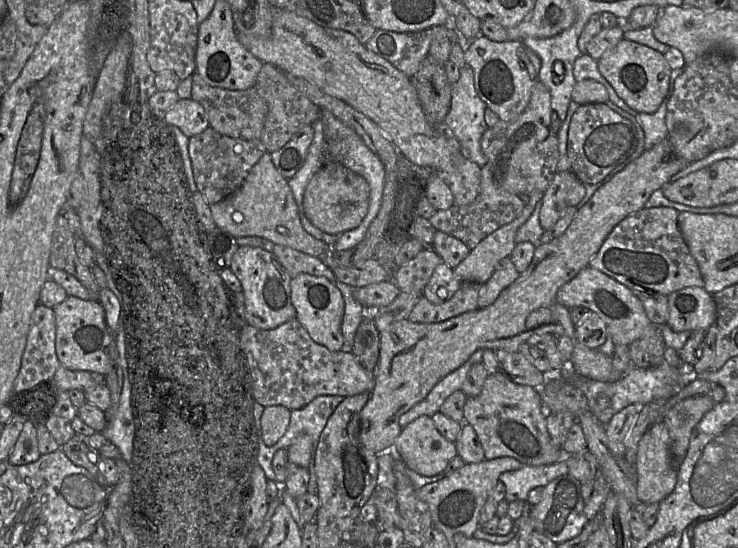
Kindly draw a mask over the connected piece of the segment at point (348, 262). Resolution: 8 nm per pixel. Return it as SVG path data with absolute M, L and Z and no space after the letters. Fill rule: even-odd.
M402 155L399 156L397 172L393 171L390 173L385 173L385 186L383 190L381 207L375 219L370 223L363 240L353 248L344 251L328 251L322 257L323 262L329 268L335 268L336 266L354 267L355 265L360 265L368 259L376 259L391 275L390 280L393 280L393 275L396 272L397 268L399 268L394 261L395 255L402 247L402 245L409 239L411 239L409 235L409 228L413 224L414 220L419 216L419 200L421 196L425 195L429 178L434 174L437 173L432 168L416 165L408 160L406 157Z

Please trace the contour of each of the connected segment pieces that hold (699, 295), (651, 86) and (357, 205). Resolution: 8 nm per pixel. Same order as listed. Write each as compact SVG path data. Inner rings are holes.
M685 287L668 296L666 325L674 332L706 332L716 321L716 305L703 287Z
M624 38L606 52L597 65L617 95L639 113L655 113L668 94L672 69L662 53L648 46Z
M328 163L310 179L303 196L307 219L321 231L331 235L357 228L366 216L370 203L370 187L361 175L339 163Z

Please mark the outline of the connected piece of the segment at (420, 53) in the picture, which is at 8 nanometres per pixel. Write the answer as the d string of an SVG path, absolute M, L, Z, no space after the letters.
M377 29L365 47L411 78L429 54L433 30L398 33Z

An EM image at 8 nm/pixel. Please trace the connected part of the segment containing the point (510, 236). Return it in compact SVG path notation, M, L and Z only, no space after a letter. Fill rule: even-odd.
M531 192L529 196L529 203L516 219L484 238L464 260L453 268L459 280L483 284L492 276L497 264L511 255L516 246L516 232L529 219L535 204L542 201L544 193Z

